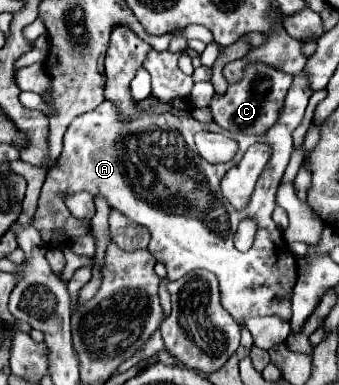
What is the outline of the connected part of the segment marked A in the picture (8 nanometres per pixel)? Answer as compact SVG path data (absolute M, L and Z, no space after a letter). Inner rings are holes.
M301 70L293 76L293 86L287 94L279 122L267 130L265 136L229 134L215 122L203 124L191 116L147 114L145 108L155 102L153 96L139 102L139 108L143 110L141 118L135 122L119 122L115 106L111 106L111 102L103 102L93 112L77 116L65 132L59 164L55 170L47 172L45 184L41 188L39 210L35 214L33 226L39 230L39 234L43 234L43 242L49 246L59 246L61 242L65 244L67 238L55 238L55 234L51 234L55 226L63 226L63 222L69 218L69 210L65 208L59 194L75 194L83 190L91 192L93 196L99 194L109 202L109 206L117 208L133 222L149 228L149 250L157 260L165 262L169 282L183 278L195 268L203 268L219 278L221 306L233 318L279 316L281 320L289 322L291 296L297 282L297 256L287 248L285 242L281 248L281 230L271 220L271 212L275 208L275 186L279 186L293 150L291 132L301 124L311 94L313 88L309 84L307 72ZM201 130L231 136L239 144L237 156L223 164L211 164L203 160L193 144L195 132ZM257 142L265 142L271 148L271 158L255 184L247 208L235 210L221 196L219 182L231 164L241 159L243 152ZM243 218L255 218L259 226L255 244L247 252L239 252L233 244L233 234Z

